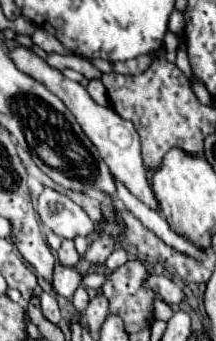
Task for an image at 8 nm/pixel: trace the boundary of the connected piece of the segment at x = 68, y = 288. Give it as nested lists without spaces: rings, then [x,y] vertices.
[[[56,264],[52,286],[58,296],[64,296],[70,300],[72,294],[76,292],[76,288],[80,286],[80,282],[82,282],[82,274],[76,268],[66,268],[62,264]]]

